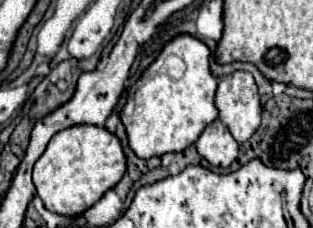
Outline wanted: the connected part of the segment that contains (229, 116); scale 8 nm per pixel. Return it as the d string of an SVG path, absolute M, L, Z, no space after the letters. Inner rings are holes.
M240 70L234 72L232 78L220 80L216 90L216 108L232 136L238 142L248 140L258 130L262 118L262 104L254 76Z

